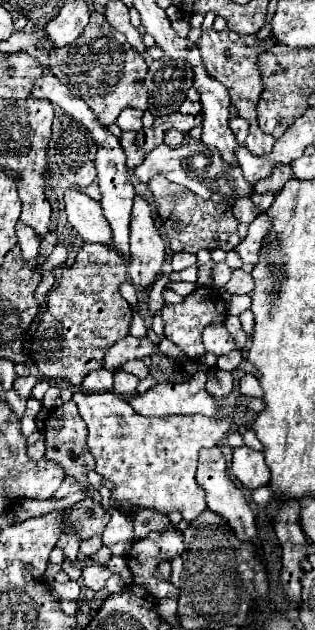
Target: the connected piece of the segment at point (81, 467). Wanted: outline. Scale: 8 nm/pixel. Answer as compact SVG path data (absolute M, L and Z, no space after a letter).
M70 400L70 402L50 410L48 416L44 418L42 432L46 436L46 458L60 464L68 478L74 478L76 482L83 485L84 490L90 491L87 474L88 470L94 470L94 456L86 448L86 424L84 424L82 416L78 416L76 404Z

